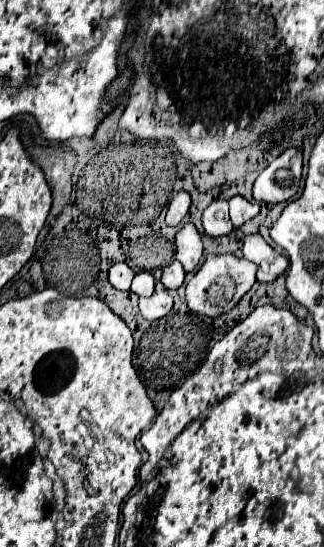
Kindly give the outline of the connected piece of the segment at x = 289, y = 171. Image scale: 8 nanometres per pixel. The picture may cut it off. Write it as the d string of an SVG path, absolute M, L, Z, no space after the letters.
M289 148L281 156L277 156L255 180L253 198L257 202L279 204L291 200L301 182L301 150Z

